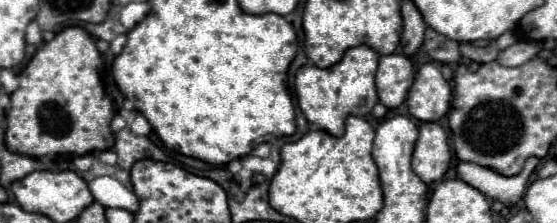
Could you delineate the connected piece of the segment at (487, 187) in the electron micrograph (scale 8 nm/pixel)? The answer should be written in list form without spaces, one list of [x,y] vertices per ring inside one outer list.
[[[530,157],[524,165],[524,169],[514,175],[514,177],[504,177],[498,175],[496,171],[488,169],[488,167],[478,167],[476,163],[458,163],[458,175],[462,177],[462,181],[470,183],[472,187],[478,187],[478,191],[482,191],[486,197],[498,199],[506,205],[514,205],[526,191],[530,173],[534,171],[534,167],[540,163],[540,159]]]

